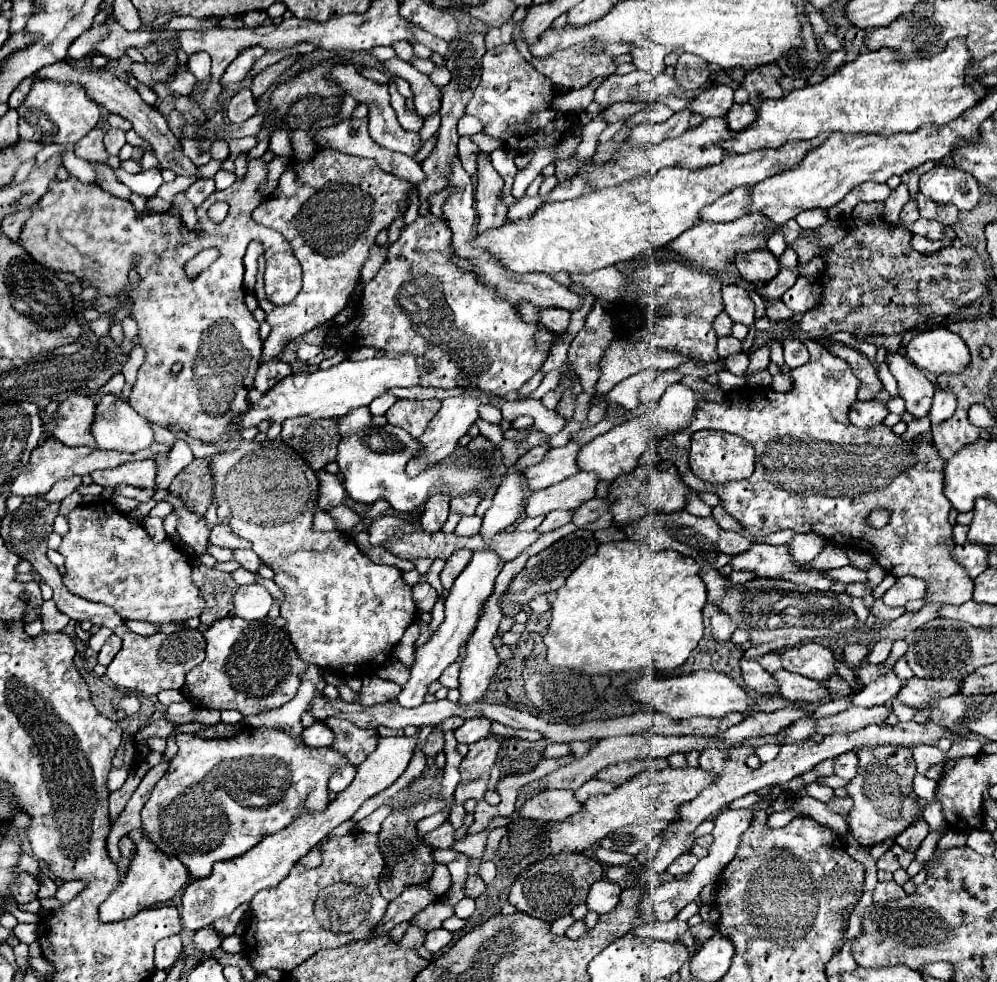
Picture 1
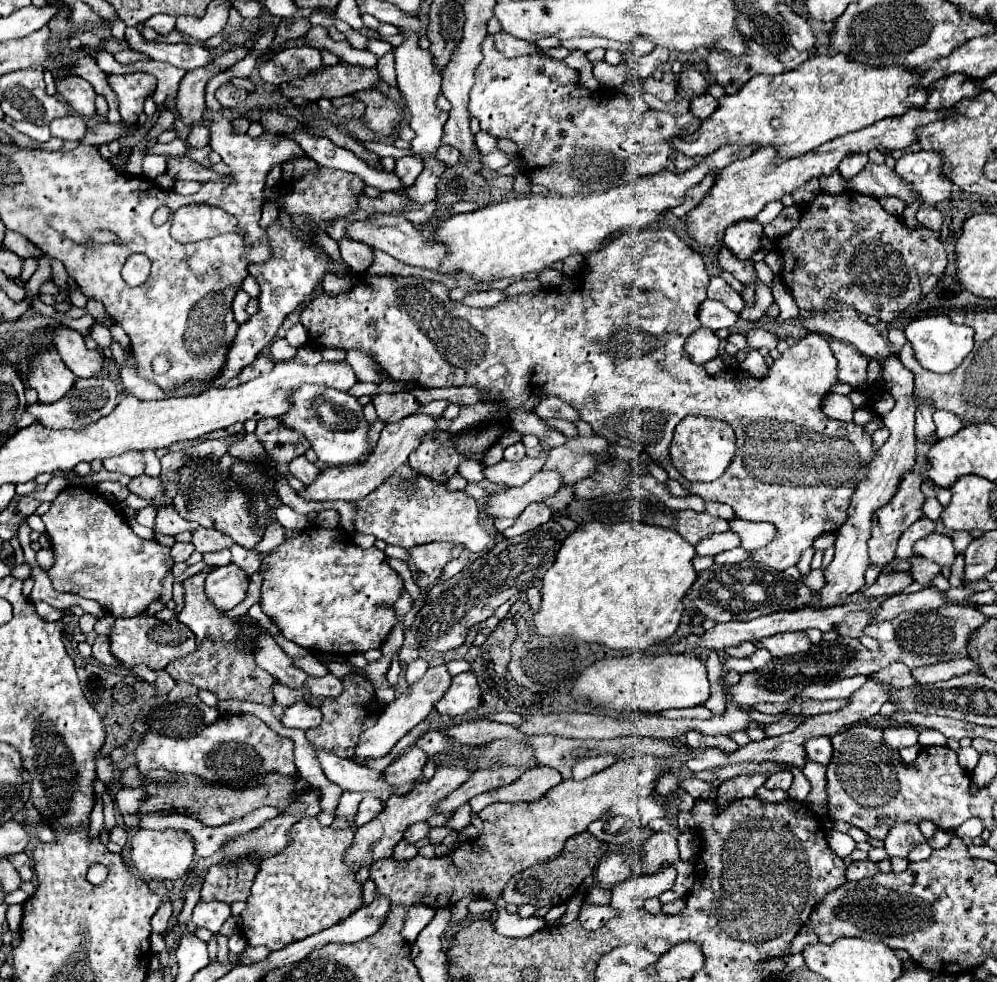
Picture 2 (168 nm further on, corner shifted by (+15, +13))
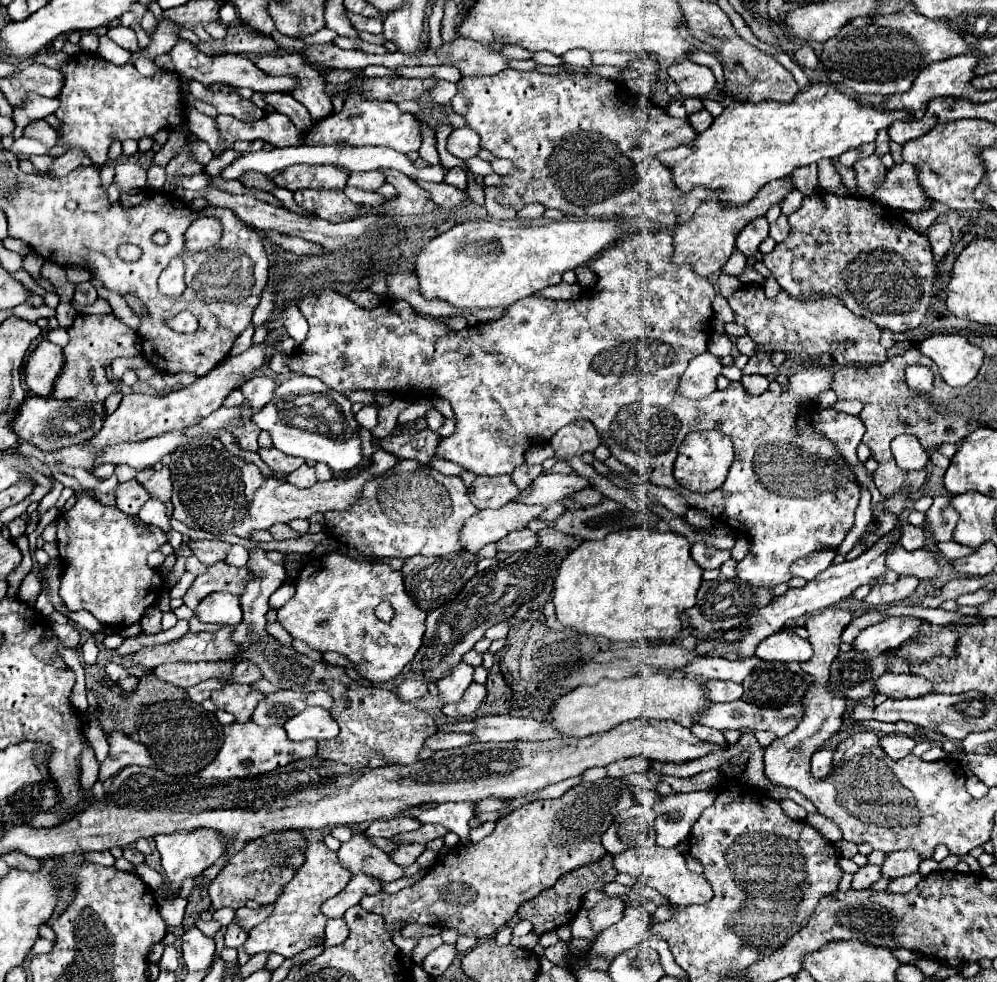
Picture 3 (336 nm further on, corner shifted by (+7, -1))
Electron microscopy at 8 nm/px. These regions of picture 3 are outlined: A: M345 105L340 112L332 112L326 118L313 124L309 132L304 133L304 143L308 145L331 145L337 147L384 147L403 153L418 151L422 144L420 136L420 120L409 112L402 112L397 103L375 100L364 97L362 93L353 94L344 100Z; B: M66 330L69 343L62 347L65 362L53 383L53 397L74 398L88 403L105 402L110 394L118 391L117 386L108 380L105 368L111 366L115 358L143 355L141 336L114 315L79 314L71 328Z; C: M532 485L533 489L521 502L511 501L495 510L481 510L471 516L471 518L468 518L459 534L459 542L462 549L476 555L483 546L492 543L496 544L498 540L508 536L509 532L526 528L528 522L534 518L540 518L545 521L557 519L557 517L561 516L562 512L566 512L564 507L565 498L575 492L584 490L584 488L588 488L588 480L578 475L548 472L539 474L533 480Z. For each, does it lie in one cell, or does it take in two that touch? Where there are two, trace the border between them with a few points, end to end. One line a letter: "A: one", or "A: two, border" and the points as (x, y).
A: one
B: one
C: two, border (520, 502), (539, 504), (541, 510), (538, 517)

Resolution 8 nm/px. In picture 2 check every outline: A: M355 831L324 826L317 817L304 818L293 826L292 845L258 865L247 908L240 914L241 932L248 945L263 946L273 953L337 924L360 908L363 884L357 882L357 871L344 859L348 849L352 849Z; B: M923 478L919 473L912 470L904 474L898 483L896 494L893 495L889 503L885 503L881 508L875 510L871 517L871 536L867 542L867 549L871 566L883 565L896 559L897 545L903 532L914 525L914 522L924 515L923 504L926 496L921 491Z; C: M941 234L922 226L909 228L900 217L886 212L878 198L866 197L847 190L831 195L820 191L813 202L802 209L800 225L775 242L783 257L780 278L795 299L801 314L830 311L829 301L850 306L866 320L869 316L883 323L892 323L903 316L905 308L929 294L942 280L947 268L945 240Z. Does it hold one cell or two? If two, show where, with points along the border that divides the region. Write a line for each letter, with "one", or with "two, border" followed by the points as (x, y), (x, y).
A: one
B: one
C: one

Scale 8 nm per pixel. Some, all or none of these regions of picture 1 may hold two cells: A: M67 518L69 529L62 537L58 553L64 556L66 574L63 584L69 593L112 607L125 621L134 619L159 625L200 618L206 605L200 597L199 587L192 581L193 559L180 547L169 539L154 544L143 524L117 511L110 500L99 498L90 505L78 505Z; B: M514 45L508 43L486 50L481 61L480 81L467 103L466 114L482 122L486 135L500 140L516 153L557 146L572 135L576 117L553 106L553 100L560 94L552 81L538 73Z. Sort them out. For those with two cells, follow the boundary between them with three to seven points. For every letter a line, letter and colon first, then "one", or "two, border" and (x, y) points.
A: one
B: one

